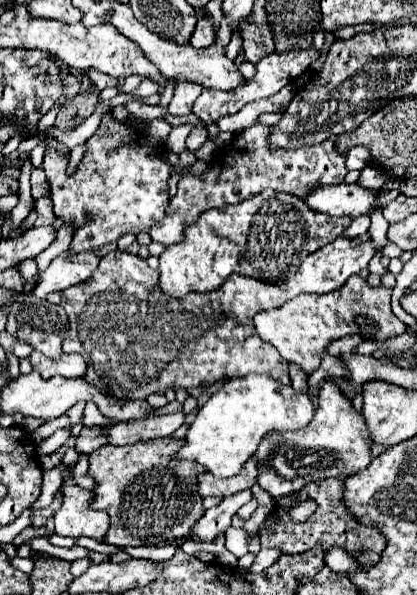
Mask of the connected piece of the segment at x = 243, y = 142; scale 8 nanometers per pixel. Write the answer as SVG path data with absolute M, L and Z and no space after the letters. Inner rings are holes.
M252 125L244 133L236 135L226 145L226 149L220 147L214 163L208 167L210 171L202 175L182 177L178 183L178 193L172 197L166 209L166 219L156 223L150 231L152 241L158 241L166 247L180 243L184 239L186 227L190 227L204 211L212 207L240 203L260 193L266 187L274 191L286 191L298 197L306 197L308 189L314 185L336 185L344 181L344 175L346 175L344 155L336 153L334 139L326 139L318 145L298 147L294 151L286 151L286 149L270 151L266 141L268 133L270 133L268 127Z

